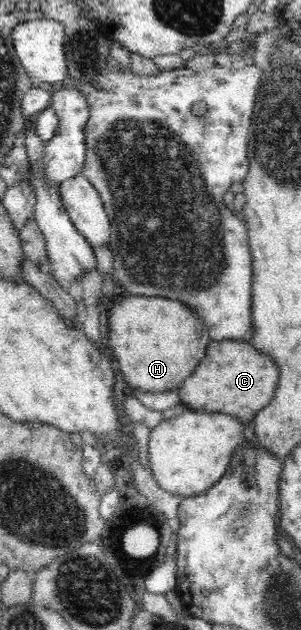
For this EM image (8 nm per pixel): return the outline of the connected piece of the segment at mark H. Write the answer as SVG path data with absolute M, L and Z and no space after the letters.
M120 295L108 309L108 315L111 350L119 361L124 380L136 392L178 391L183 382L195 372L209 346L209 334L207 330L203 330L203 320L197 318L197 314L191 308L183 306L183 302L162 297Z

